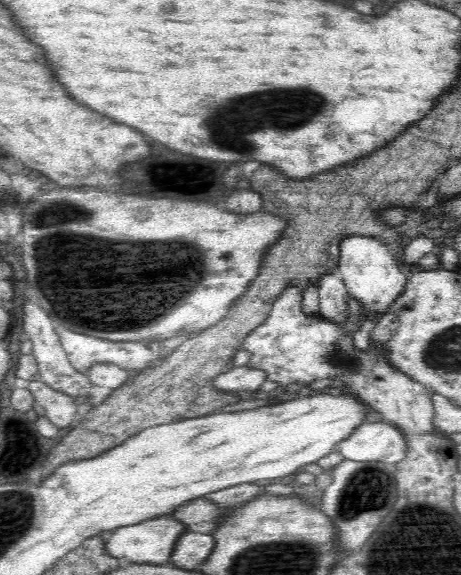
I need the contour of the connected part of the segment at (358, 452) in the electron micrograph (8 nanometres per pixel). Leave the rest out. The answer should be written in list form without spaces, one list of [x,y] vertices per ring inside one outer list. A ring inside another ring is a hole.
[[[385,420],[360,424],[335,450],[346,460],[397,463],[404,460],[407,442],[403,432]]]

